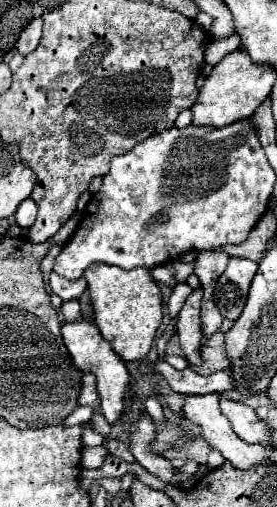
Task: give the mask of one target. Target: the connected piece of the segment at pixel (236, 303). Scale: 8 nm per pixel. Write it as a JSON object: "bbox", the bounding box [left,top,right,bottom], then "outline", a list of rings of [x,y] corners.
{"bbox":[215,257,257,321],"outline":[[[237,257],[229,259],[227,269],[221,273],[215,285],[217,307],[225,319],[235,321],[241,315],[255,273],[257,273],[255,261],[237,259]]]}

